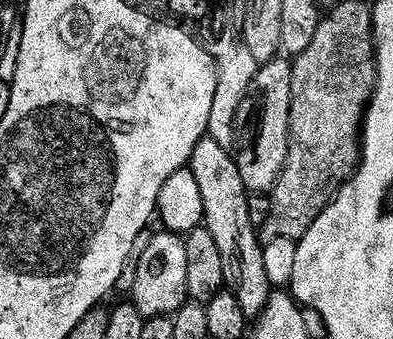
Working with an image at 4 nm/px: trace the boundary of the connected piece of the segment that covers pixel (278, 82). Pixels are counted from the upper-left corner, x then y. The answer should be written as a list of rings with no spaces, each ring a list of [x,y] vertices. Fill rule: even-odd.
[[[278,55],[258,68],[255,93],[261,96],[261,130],[250,153],[236,154],[239,175],[246,189],[253,195],[265,195],[279,179],[287,163],[289,150],[289,128],[291,127],[291,83],[293,82],[293,61]]]

